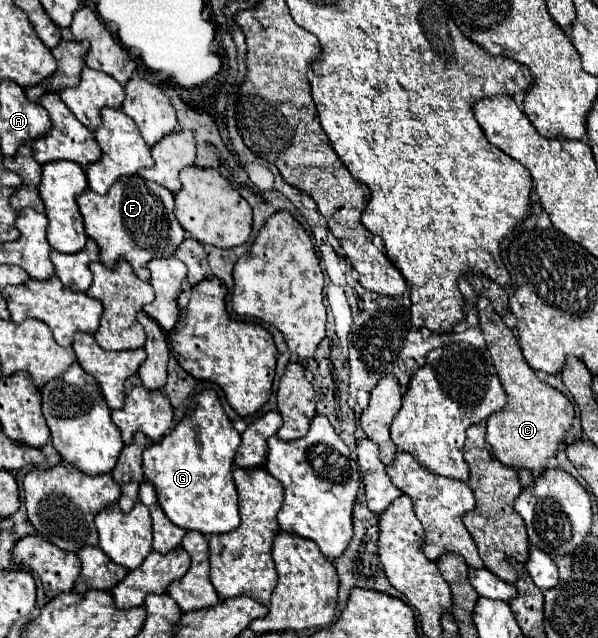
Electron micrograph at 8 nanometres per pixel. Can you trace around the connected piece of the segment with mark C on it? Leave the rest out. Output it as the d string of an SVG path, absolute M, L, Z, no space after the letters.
M480 296L476 300L476 310L480 330L486 338L486 348L490 350L500 384L506 392L506 410L490 414L486 420L486 442L492 446L494 456L502 464L512 468L528 468L534 474L540 474L548 466L548 460L556 456L558 444L564 438L566 430L570 430L574 406L560 390L542 382L528 366L514 332L502 322L500 314L494 310L488 298Z

